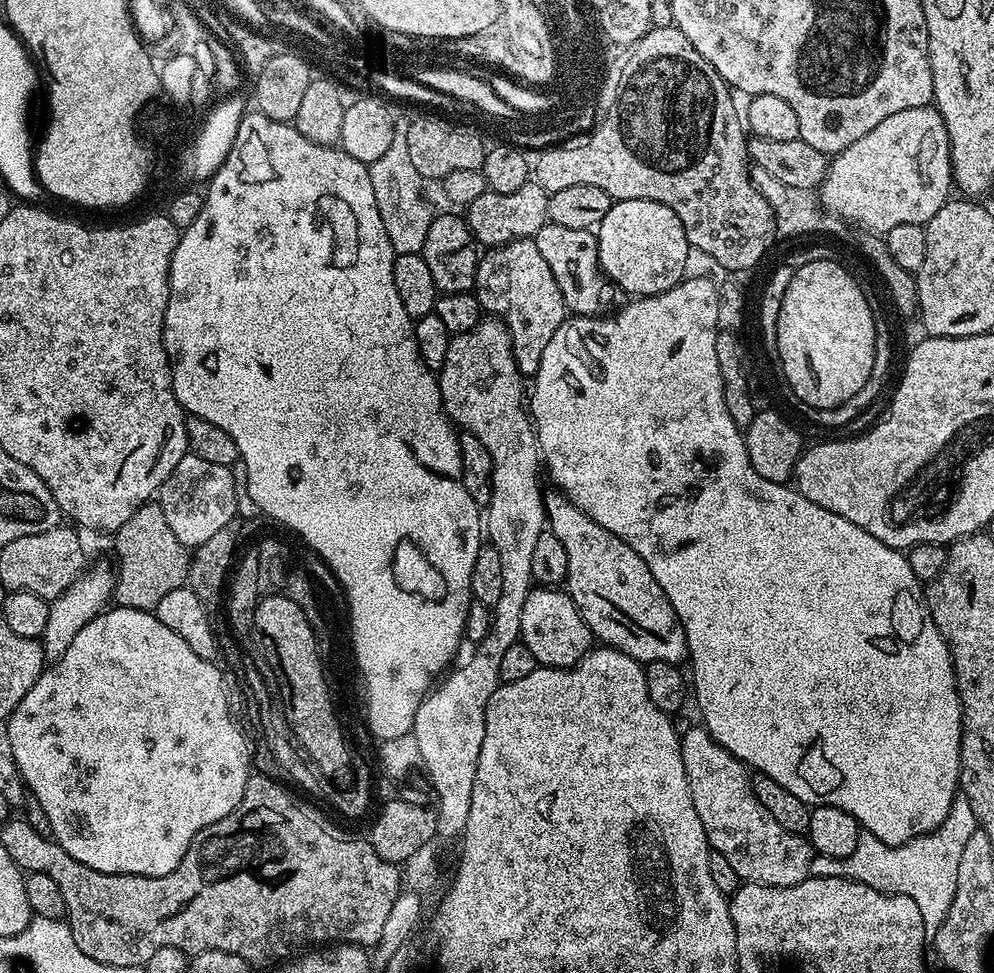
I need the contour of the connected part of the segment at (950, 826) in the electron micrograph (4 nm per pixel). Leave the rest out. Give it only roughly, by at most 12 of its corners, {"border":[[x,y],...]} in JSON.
{"border":[[958,794],[934,831],[890,846],[861,831],[846,858],[808,875],[845,876],[911,898],[935,934],[954,902],[976,829]]}

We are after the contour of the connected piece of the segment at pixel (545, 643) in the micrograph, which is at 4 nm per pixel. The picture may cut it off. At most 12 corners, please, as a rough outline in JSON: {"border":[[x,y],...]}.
{"border":[[536,586],[520,640],[537,665],[573,668],[592,631],[567,591]]}

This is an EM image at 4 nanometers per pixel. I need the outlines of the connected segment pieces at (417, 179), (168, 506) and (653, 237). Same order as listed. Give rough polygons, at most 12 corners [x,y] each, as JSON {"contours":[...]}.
{"contours":[[[397,134],[368,165],[397,256],[423,253],[434,209]],[[185,454],[160,487],[195,550],[237,519],[232,469]],[[615,201],[595,234],[629,297],[685,279],[684,223],[662,202]]]}

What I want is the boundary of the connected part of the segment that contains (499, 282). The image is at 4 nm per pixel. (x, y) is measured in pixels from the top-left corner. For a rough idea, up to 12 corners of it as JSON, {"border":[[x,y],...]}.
{"border":[[535,239],[483,253],[476,301],[535,377],[566,318]]}

